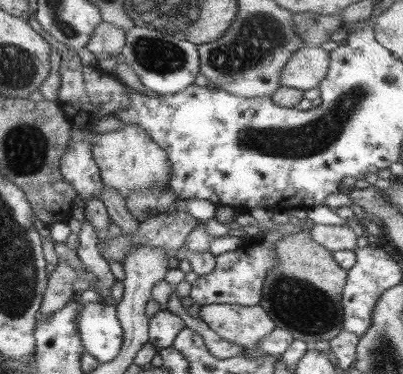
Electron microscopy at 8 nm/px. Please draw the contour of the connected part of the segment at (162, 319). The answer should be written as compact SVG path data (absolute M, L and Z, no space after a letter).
M162 308L149 318L148 343L156 349L170 347L176 334L184 328L179 316L166 308Z

